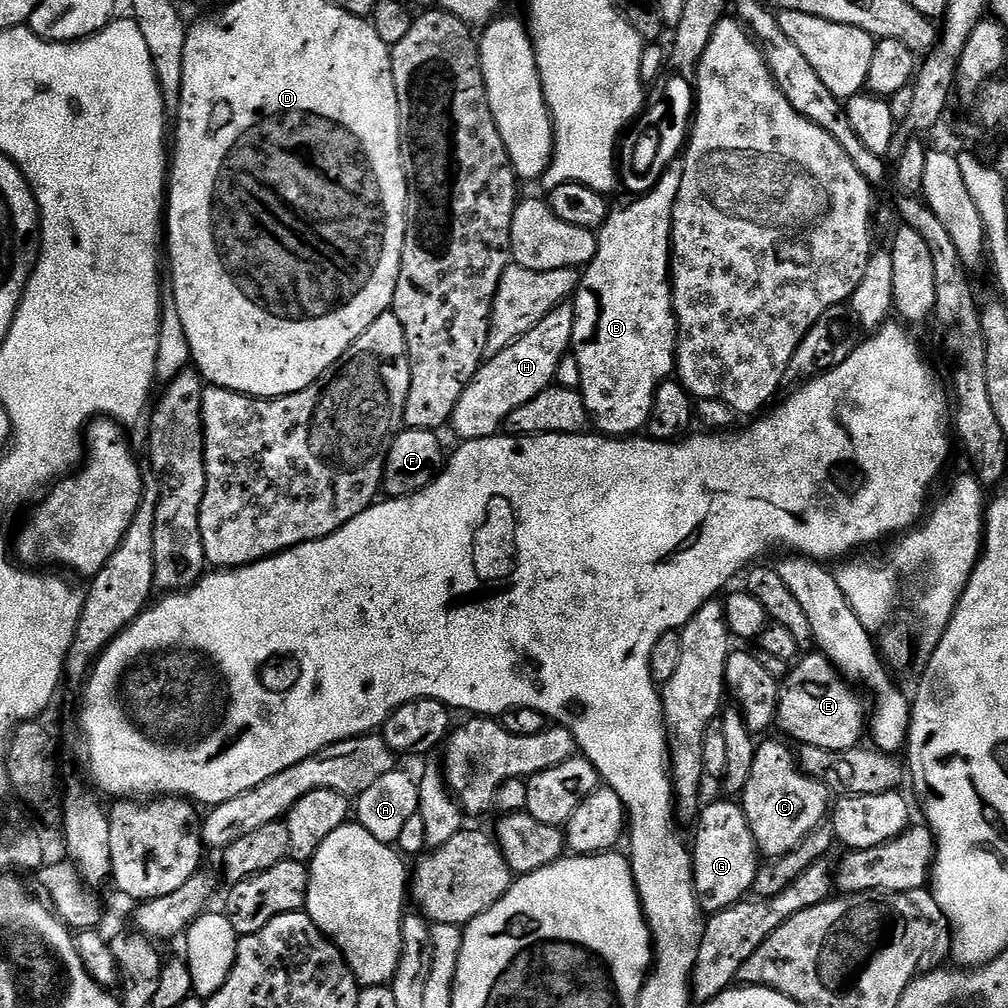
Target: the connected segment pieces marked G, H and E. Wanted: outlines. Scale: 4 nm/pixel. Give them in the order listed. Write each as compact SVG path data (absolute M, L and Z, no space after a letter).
M723 798L713 804L705 803L699 809L696 827L696 848L691 849L692 854L692 883L696 886L696 897L701 909L711 914L721 912L730 906L740 903L752 892L756 872L762 867L761 857L756 851L754 834L750 830L750 822L746 818L743 807L735 799Z
M565 302L546 314L546 318L542 318L534 330L502 350L502 354L485 359L466 386L462 398L458 398L458 406L454 406L450 428L460 435L459 439L481 440L497 435L518 406L526 406L530 398L538 398L538 394L553 387L556 368L564 356L569 355L573 334L574 310L571 303Z
M819 651L801 655L782 684L776 724L789 741L822 746L822 750L850 750L861 743L860 735L866 732L866 704L852 693L853 685Z

